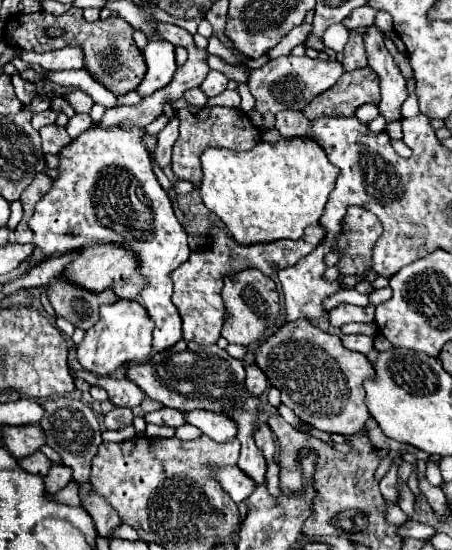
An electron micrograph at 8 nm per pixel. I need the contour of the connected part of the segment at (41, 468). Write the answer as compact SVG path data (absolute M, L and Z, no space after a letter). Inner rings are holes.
M37 451L37 453L33 453L33 455L25 457L25 459L19 459L19 465L23 469L33 471L33 473L39 473L39 475L47 475L47 469L51 467L49 463L51 463L51 459L47 459L41 451Z

